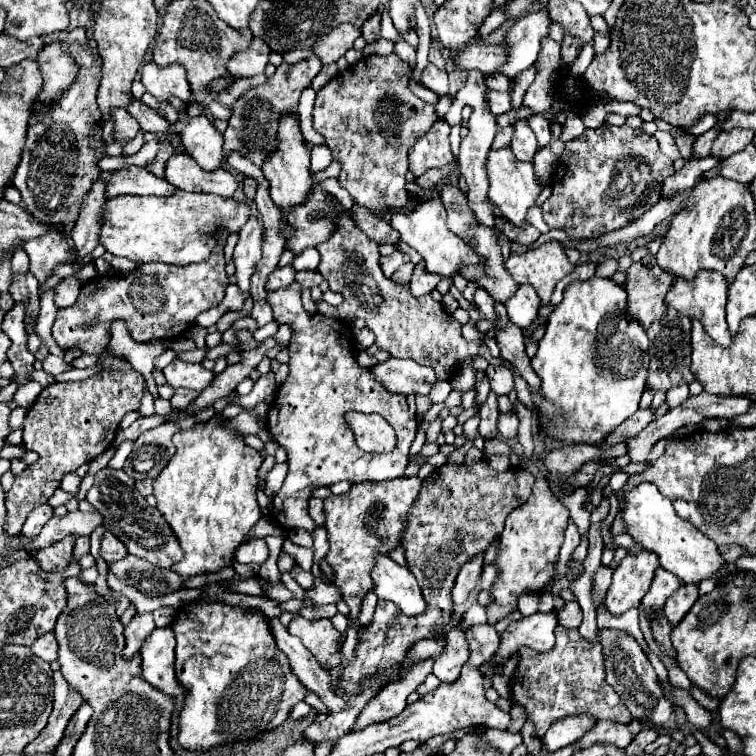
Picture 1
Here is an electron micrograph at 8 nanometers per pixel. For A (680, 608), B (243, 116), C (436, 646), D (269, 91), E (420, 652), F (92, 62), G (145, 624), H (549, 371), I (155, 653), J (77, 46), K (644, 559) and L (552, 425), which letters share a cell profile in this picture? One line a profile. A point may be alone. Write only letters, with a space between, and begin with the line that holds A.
A
B D
C E
F J
G
H L
I
K

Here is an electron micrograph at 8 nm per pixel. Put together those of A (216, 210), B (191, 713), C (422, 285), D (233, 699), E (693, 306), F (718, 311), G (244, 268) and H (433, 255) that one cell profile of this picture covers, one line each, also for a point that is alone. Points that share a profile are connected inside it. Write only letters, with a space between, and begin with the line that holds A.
A
B D
C
E F
G
H

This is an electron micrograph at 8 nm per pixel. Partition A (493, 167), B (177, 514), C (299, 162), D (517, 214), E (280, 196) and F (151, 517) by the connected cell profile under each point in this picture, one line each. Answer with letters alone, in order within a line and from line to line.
A D
B
C E
F

